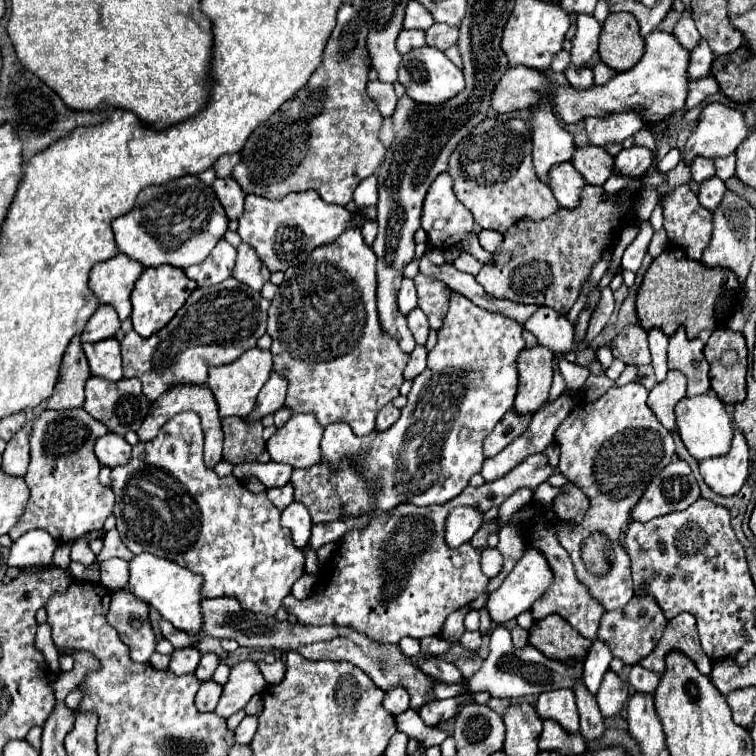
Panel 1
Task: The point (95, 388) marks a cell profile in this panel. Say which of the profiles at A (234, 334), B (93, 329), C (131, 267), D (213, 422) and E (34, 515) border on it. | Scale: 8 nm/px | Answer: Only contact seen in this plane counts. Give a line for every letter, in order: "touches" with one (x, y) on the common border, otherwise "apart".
A: touches (141, 386)
B: apart
C: apart
D: touches (145, 418)
E: touches (96, 418)

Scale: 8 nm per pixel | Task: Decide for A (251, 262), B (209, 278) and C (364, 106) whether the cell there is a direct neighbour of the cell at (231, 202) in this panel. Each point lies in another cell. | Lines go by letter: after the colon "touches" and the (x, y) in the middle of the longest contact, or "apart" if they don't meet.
A: apart
B: apart
C: touches (238, 184)

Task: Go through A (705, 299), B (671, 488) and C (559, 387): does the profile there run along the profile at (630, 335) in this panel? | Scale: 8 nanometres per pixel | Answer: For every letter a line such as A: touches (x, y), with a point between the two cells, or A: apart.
A: touches (642, 327)
B: apart
C: apart

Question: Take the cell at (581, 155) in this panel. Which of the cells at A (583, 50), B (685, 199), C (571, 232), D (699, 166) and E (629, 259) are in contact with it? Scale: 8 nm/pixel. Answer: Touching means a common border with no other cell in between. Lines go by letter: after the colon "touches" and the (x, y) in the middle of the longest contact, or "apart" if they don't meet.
A: apart
B: apart
C: touches (594, 185)
D: apart
E: apart

